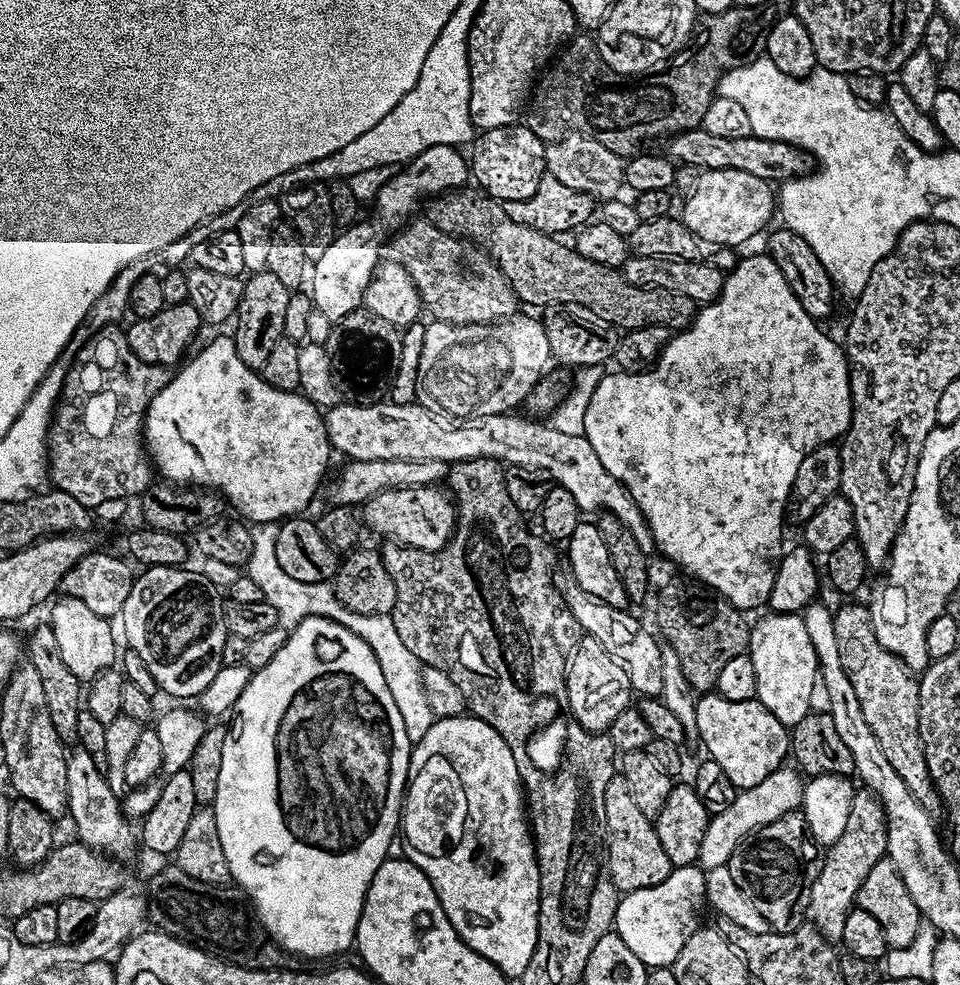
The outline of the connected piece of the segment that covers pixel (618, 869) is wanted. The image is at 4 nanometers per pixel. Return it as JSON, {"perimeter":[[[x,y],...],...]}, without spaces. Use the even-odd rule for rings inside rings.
{"perimeter":[[[617,774],[610,778],[604,795],[604,805],[608,869],[617,893],[625,894],[658,886],[670,875],[673,866],[670,858],[666,858],[666,850],[662,850],[662,842],[658,842],[655,823],[648,820],[642,810],[638,810],[624,776]]]}

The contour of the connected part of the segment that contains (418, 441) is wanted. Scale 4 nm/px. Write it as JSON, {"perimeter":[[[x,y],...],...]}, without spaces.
{"perimeter":[[[341,402],[338,406],[327,409],[324,416],[324,425],[328,431],[328,443],[333,449],[336,448],[348,460],[446,460],[449,462],[459,462],[461,460],[477,460],[486,458],[487,460],[498,460],[505,465],[530,466],[531,468],[545,468],[551,474],[553,481],[559,487],[570,490],[574,494],[574,502],[578,502],[581,513],[599,513],[603,510],[607,515],[618,518],[638,538],[638,546],[642,550],[651,553],[654,548],[652,531],[648,529],[648,523],[644,521],[642,510],[630,498],[630,494],[598,462],[598,454],[594,454],[594,446],[584,435],[562,434],[561,431],[549,426],[544,422],[537,422],[535,419],[526,420],[522,416],[512,416],[516,414],[489,414],[488,416],[473,416],[463,422],[456,422],[451,428],[448,424],[439,424],[437,413],[427,409],[423,404],[393,404],[391,402],[377,402],[375,404],[350,404]]]}

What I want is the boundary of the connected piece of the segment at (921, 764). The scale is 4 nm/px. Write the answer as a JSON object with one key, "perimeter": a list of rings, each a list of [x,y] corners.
{"perimeter":[[[860,604],[837,607],[834,612],[834,635],[838,637],[838,658],[842,658],[842,670],[846,670],[850,686],[854,686],[858,706],[862,706],[862,714],[866,722],[870,722],[870,730],[874,730],[874,738],[878,738],[890,766],[898,770],[898,778],[910,786],[910,794],[918,798],[923,808],[939,809],[942,801],[932,784],[918,730],[920,686],[917,677],[898,657],[876,643],[872,613],[865,605],[864,608]]]}

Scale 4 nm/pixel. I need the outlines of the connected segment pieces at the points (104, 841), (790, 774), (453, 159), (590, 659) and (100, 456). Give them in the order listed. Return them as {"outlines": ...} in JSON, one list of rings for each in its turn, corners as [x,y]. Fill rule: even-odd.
{"outlines":[[[[79,746],[73,747],[67,753],[66,762],[66,794],[68,795],[67,815],[72,816],[72,824],[76,827],[79,843],[92,848],[96,852],[113,858],[125,858],[132,852],[132,847],[137,847],[138,836],[131,828],[129,817],[124,815],[122,800],[117,793],[112,791],[105,773],[94,766],[94,758],[86,749]]],[[[781,766],[776,768],[758,786],[737,791],[734,802],[726,806],[726,810],[715,813],[709,819],[706,838],[702,838],[700,847],[700,868],[707,870],[714,866],[728,863],[734,850],[751,832],[757,832],[762,826],[782,818],[786,814],[797,811],[804,802],[804,786],[806,780],[795,767]]],[[[450,144],[430,146],[392,175],[374,199],[376,216],[381,226],[391,230],[399,229],[413,215],[411,212],[419,206],[420,199],[422,204],[425,198],[433,194],[465,187],[470,180],[470,164],[465,153],[463,156],[460,152],[463,151],[459,147]]],[[[581,635],[579,644],[568,658],[566,679],[568,681],[568,711],[588,732],[607,733],[614,718],[618,718],[618,714],[622,714],[622,710],[626,710],[633,703],[632,683],[626,674],[624,665],[614,662],[614,658],[610,658],[610,654],[606,654],[606,650],[602,650],[602,642],[598,642],[592,636]]],[[[108,325],[102,331],[97,332],[96,335],[92,337],[91,340],[85,341],[83,345],[80,346],[80,350],[72,364],[68,366],[65,371],[64,381],[61,384],[60,397],[56,403],[56,409],[52,415],[51,426],[48,430],[48,471],[49,471],[49,481],[54,482],[53,487],[57,491],[70,494],[72,498],[76,501],[81,502],[82,505],[86,506],[88,509],[92,510],[98,504],[103,501],[124,498],[131,499],[139,496],[151,484],[154,480],[154,470],[151,461],[146,457],[146,452],[143,443],[143,414],[147,411],[149,402],[157,396],[158,393],[165,388],[170,379],[170,372],[165,365],[162,364],[148,364],[142,363],[133,351],[130,350],[127,333],[117,325]]]]}

